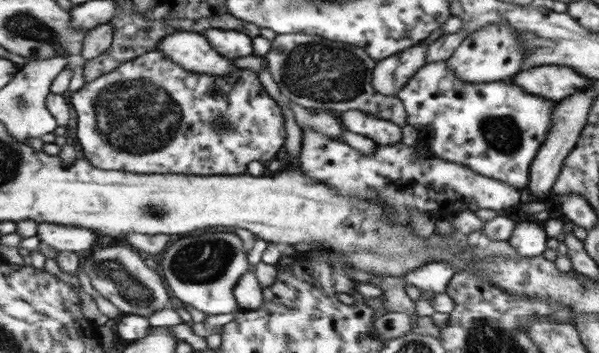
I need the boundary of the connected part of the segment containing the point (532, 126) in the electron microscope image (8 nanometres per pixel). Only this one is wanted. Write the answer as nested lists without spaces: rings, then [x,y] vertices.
[[[447,61],[423,65],[400,89],[397,97],[404,105],[408,124],[418,131],[417,146],[427,148],[437,159],[466,165],[485,177],[504,181],[519,190],[527,189],[530,183],[532,161],[551,131],[552,111],[557,103],[527,93],[514,83],[505,85],[505,81],[483,85],[463,83],[463,80],[457,78],[457,74],[453,74],[453,70],[449,70]]]

